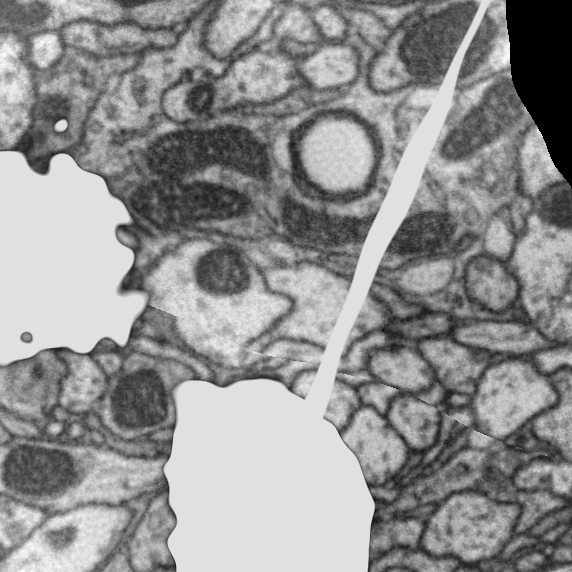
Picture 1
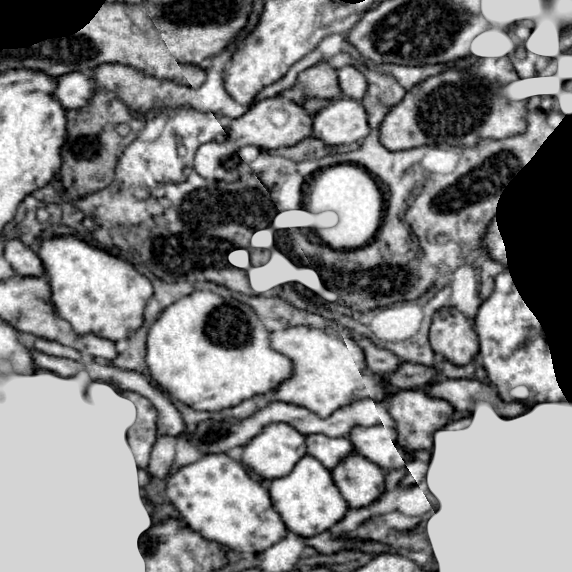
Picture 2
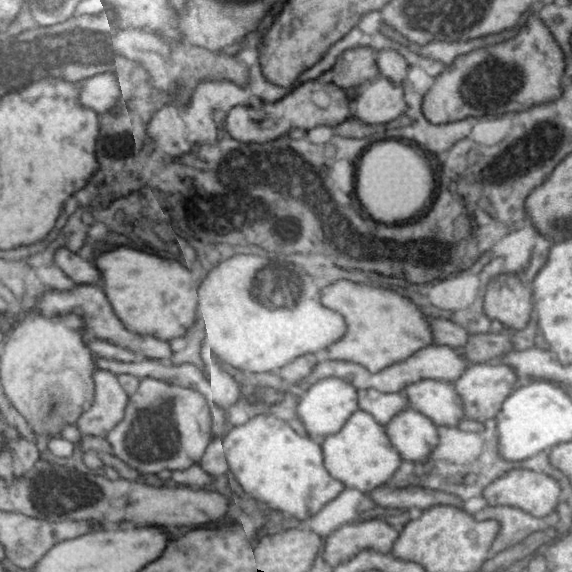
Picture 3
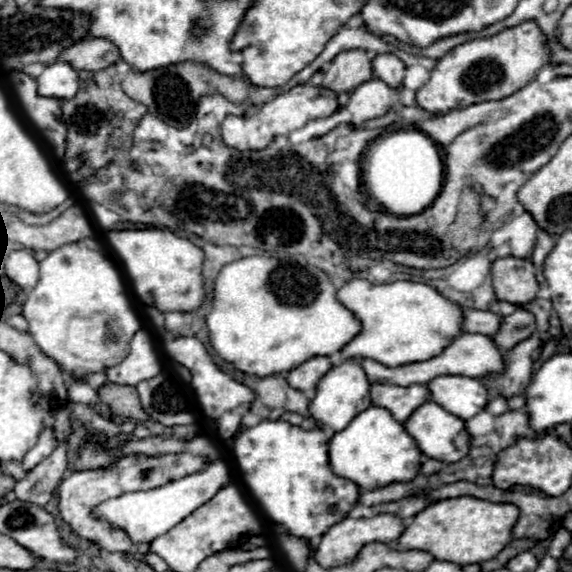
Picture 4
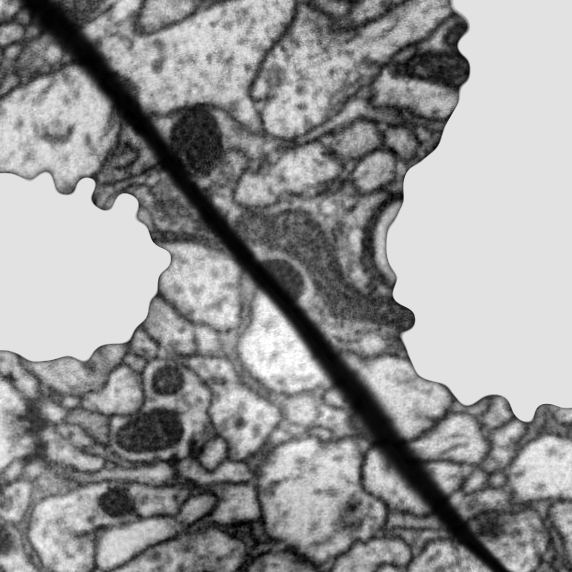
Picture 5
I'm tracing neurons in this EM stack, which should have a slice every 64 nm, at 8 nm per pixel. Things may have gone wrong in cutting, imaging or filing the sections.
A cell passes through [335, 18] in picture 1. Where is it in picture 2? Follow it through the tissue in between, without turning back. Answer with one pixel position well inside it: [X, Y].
[353, 81]

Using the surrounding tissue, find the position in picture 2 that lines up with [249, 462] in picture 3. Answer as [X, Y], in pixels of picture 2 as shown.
[198, 501]

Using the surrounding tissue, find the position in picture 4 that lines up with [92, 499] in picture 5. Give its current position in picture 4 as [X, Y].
[123, 471]

